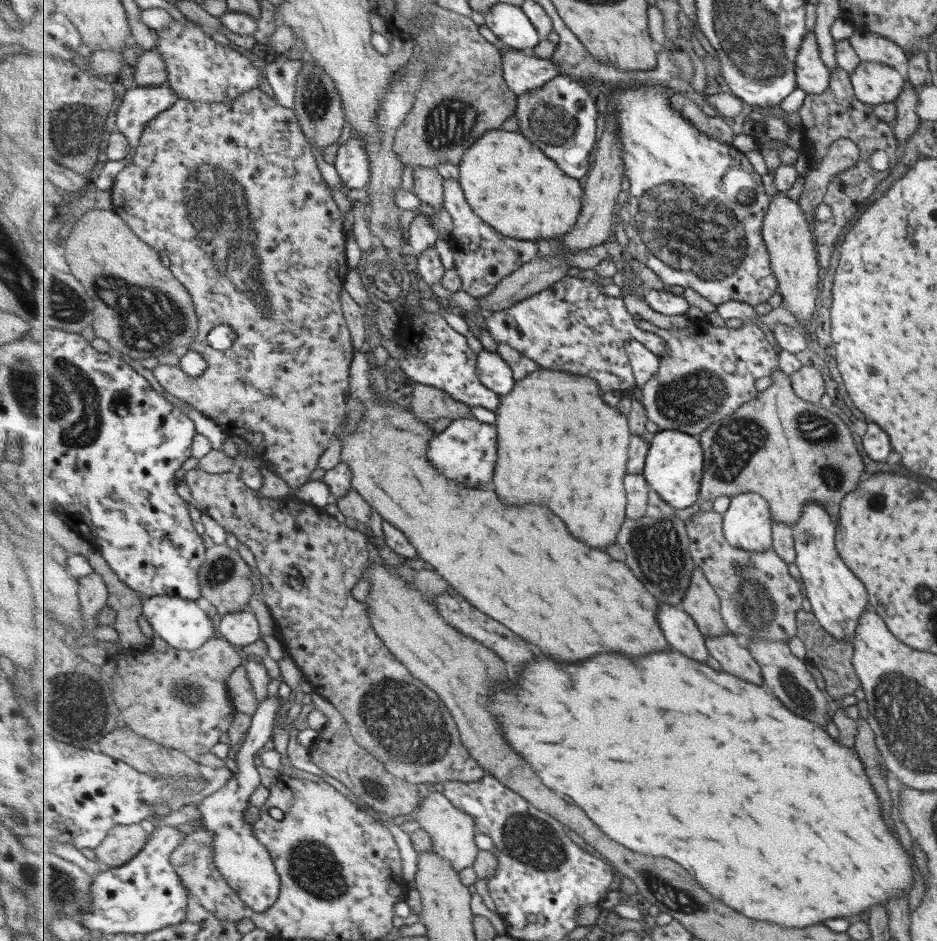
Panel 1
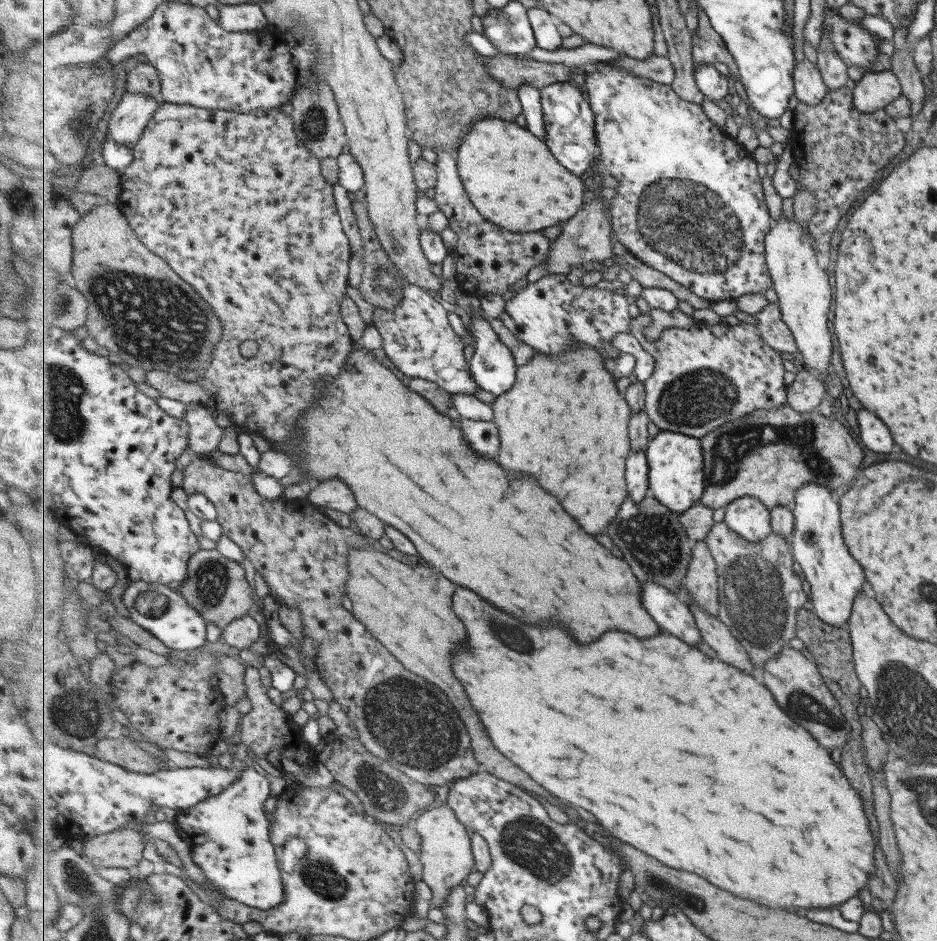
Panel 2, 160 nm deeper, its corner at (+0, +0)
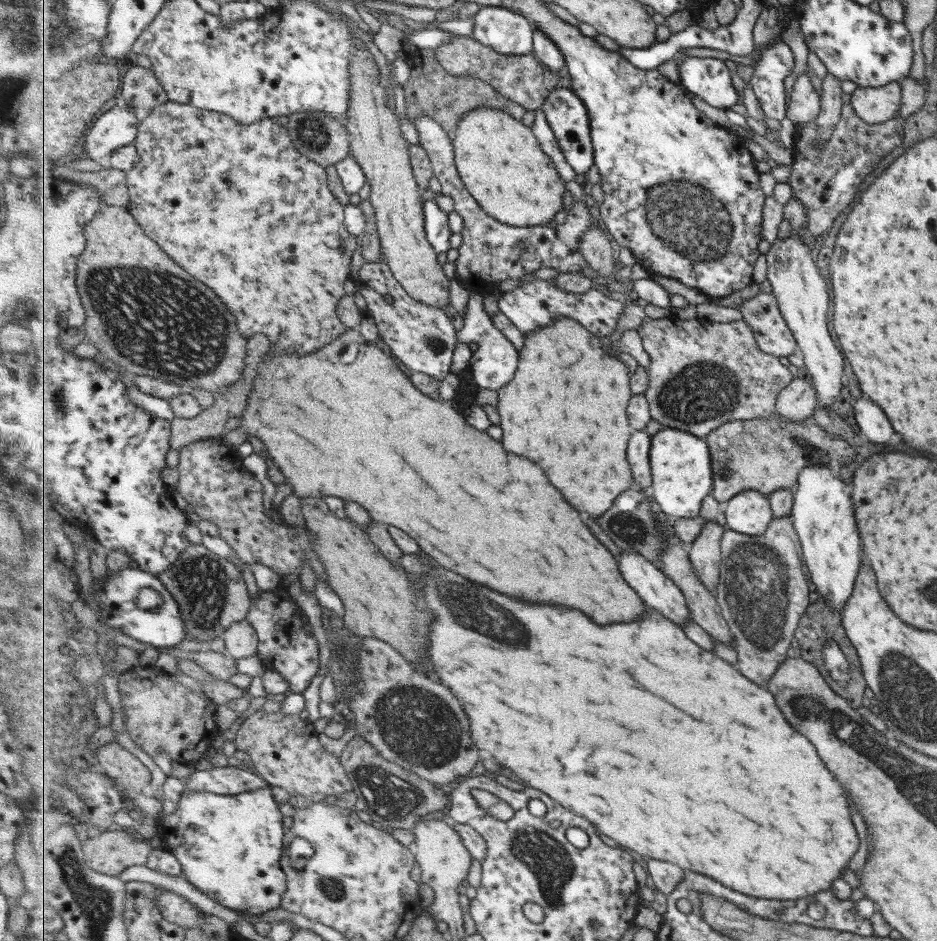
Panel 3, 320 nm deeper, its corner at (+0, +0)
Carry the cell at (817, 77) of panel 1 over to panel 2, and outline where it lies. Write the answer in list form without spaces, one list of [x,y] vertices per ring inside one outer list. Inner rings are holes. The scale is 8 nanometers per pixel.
[[[803,59],[797,65],[796,70],[796,93],[797,101],[807,106],[815,106],[823,99],[826,90],[823,76],[813,63]]]

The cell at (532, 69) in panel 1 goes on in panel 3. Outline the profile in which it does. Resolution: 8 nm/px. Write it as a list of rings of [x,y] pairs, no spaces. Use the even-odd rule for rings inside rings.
[[[543,108],[535,112],[535,121],[532,128],[537,135],[537,138],[540,140],[544,151],[553,159],[557,170],[560,171],[561,178],[565,181],[581,181],[581,177],[576,173],[576,170],[569,164],[569,161],[563,154],[559,141],[557,140],[551,125],[547,122],[545,113],[543,113]]]

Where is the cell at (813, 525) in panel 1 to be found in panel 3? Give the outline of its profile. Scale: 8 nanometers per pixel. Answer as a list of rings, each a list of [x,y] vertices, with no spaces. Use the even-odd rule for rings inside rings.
[[[809,465],[803,470],[794,493],[791,512],[796,531],[800,535],[807,574],[817,594],[831,609],[840,611],[853,590],[859,570],[859,536],[855,530],[856,517],[852,500],[843,492],[843,482],[831,476],[830,468]]]

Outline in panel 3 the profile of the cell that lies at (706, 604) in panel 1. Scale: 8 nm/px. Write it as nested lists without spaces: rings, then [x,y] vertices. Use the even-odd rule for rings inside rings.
[[[709,521],[702,533],[689,545],[690,559],[698,570],[699,580],[707,590],[717,594],[723,580],[722,544],[726,529],[719,522]]]

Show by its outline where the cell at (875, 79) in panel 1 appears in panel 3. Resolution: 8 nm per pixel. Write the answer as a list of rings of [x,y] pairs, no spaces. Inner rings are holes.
[[[888,82],[877,88],[857,87],[850,94],[849,104],[857,118],[867,124],[879,124],[897,117],[900,100],[900,83]]]

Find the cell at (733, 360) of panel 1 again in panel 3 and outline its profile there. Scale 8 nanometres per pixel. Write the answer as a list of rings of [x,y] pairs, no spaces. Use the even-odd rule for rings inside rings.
[[[647,317],[643,325],[638,328],[640,335],[644,340],[645,350],[650,354],[651,366],[648,368],[650,374],[650,383],[648,389],[645,392],[647,400],[650,404],[650,411],[652,418],[657,420],[663,425],[663,427],[671,427],[682,431],[687,431],[698,437],[704,437],[713,432],[715,428],[720,428],[729,421],[736,420],[752,420],[753,418],[769,418],[777,414],[776,404],[777,399],[780,396],[780,392],[787,388],[792,383],[793,374],[791,370],[785,364],[781,364],[778,356],[769,354],[757,344],[756,335],[752,331],[752,326],[742,317],[736,321],[731,322],[712,322],[704,318],[695,318],[691,320],[675,320],[671,317],[665,317],[663,319],[653,319]]]

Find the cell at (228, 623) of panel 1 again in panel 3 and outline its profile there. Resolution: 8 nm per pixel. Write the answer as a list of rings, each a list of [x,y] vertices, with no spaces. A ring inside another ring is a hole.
[[[248,619],[230,626],[223,634],[225,650],[236,659],[249,658],[258,654],[259,637]]]

